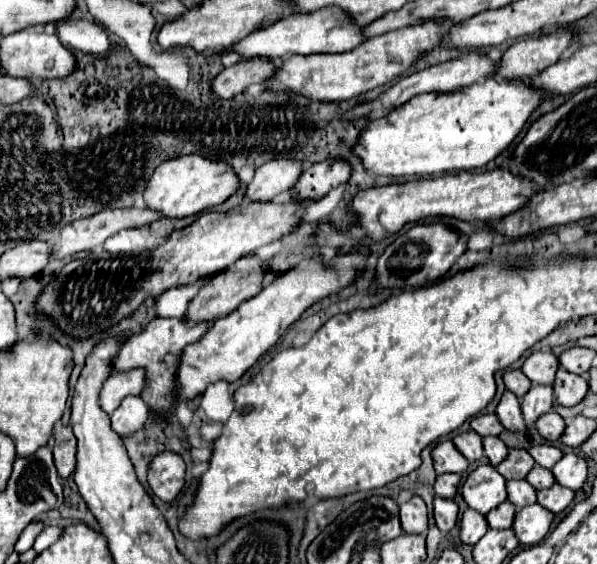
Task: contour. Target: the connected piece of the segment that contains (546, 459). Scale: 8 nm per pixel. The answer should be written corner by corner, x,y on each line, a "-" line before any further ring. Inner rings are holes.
538,444
538,446
528,448
528,452
536,460
536,464
542,466
542,468
552,468
564,456
562,450
556,448
556,446
552,446
552,444

